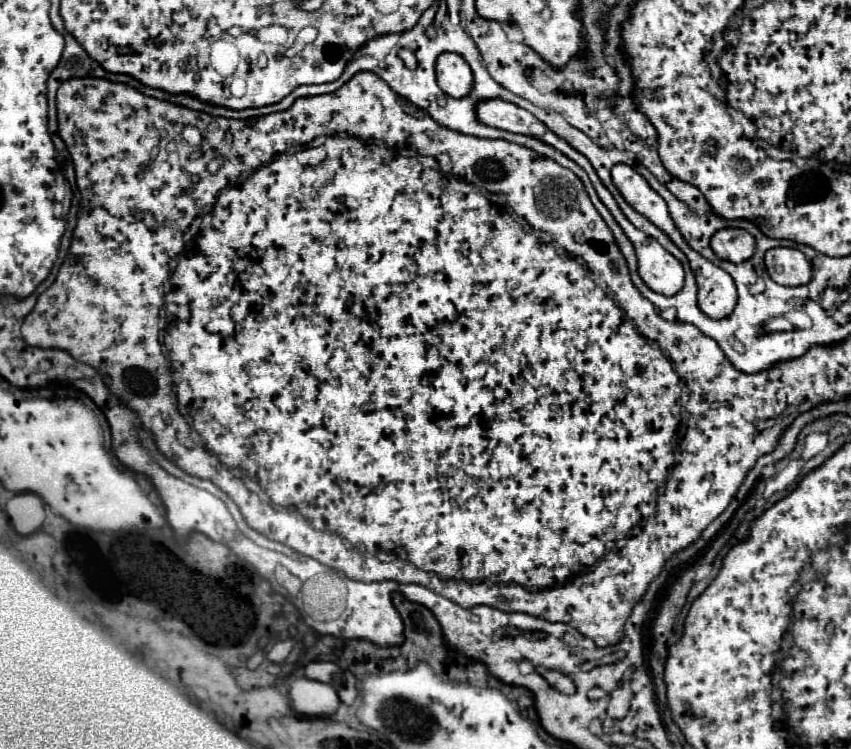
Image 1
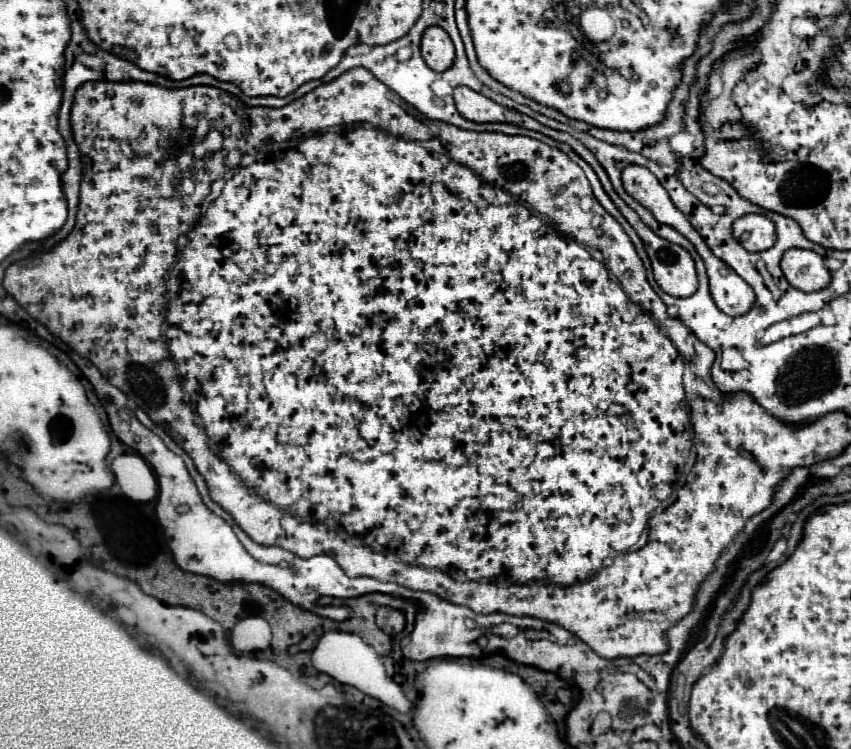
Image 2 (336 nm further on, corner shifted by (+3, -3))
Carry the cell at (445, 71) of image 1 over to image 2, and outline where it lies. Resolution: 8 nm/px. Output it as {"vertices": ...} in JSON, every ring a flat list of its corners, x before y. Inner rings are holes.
{"vertices":[[431,25,421,37,421,55,433,71,449,69,455,59,455,47,451,37,441,27]]}

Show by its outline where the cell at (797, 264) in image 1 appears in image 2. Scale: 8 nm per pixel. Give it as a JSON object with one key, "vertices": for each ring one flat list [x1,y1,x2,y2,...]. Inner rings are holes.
{"vertices":[[789,249,783,255,781,269,785,279,801,291,821,291,831,283,825,259,809,249]]}

